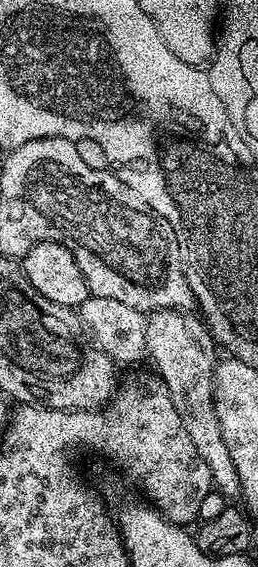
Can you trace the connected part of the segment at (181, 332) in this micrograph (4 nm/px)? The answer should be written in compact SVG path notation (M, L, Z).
M181 310L154 311L147 318L145 328L147 352L150 361L155 361L154 373L163 379L169 388L169 396L173 396L173 406L185 424L185 432L189 432L189 440L193 440L197 454L205 460L205 464L209 464L214 489L221 491L227 499L235 500L240 497L239 477L229 457L229 448L225 448L213 400L217 343L211 337L206 321L197 316L194 318L193 315Z

